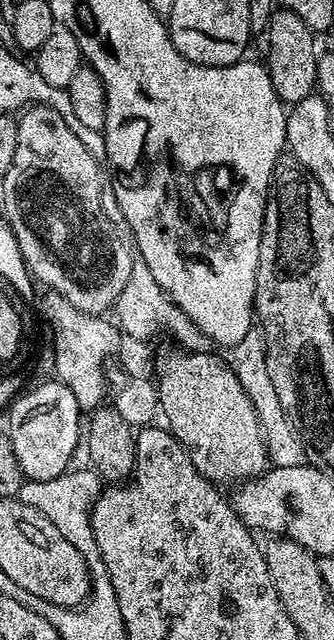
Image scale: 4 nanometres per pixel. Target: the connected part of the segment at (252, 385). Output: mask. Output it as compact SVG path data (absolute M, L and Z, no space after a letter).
M252 330L240 344L230 345L226 352L225 363L235 371L245 394L249 394L249 398L257 410L263 440L267 443L268 461L276 468L304 463L303 443L293 430L289 418L285 418L285 410L281 410L281 401L277 399L277 390L273 390L273 381L269 379L267 351L263 345L262 335L258 331Z

